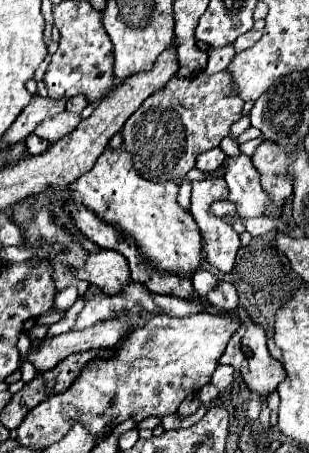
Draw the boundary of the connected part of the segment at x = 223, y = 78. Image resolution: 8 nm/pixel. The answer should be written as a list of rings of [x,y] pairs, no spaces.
[[[221,71],[215,75],[199,73],[193,79],[183,79],[183,77],[175,75],[165,85],[165,89],[157,91],[157,95],[151,95],[133,113],[133,117],[127,119],[127,123],[123,125],[123,147],[125,147],[125,151],[131,153],[133,165],[143,179],[149,179],[149,181],[177,179],[195,167],[195,159],[199,153],[219,147],[221,139],[229,135],[231,125],[241,117],[241,109],[243,109],[243,101],[233,91],[231,75],[227,71]]]

